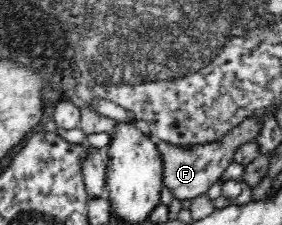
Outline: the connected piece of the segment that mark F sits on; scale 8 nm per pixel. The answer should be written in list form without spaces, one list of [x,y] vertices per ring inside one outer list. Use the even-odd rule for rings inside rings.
[[[253,114],[243,118],[243,121],[229,129],[217,141],[182,146],[156,140],[164,165],[164,185],[170,189],[176,199],[181,201],[195,199],[197,195],[206,193],[213,183],[222,179],[223,173],[233,162],[233,153],[239,147],[255,142],[255,139],[261,135],[263,125],[265,125],[263,118],[259,114]]]

